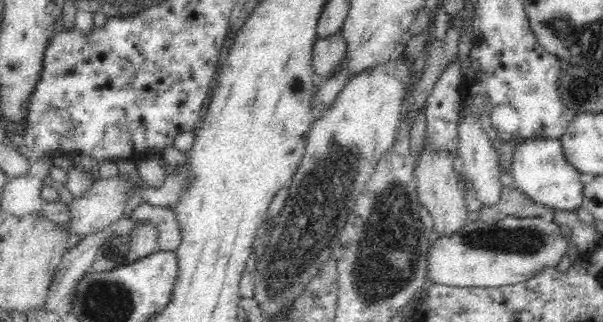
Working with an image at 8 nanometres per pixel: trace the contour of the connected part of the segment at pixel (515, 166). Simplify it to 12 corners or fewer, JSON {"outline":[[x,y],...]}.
{"outline":[[538,135],[514,147],[517,191],[554,211],[583,203],[580,172],[560,140]]}

